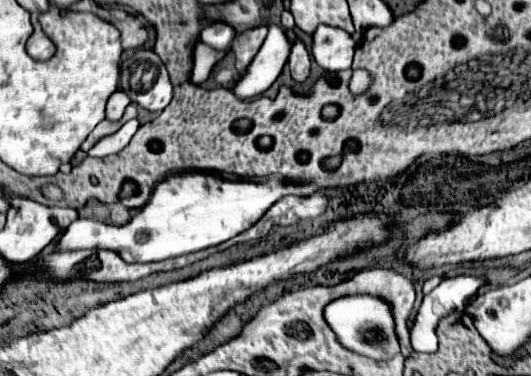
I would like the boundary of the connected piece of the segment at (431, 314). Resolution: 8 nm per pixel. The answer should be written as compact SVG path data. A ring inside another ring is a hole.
M456 276L446 278L438 288L424 296L414 326L410 330L412 348L416 352L434 354L438 350L436 326L438 322L454 310L464 308L464 298L474 296L478 288L484 284L482 278L476 276Z

